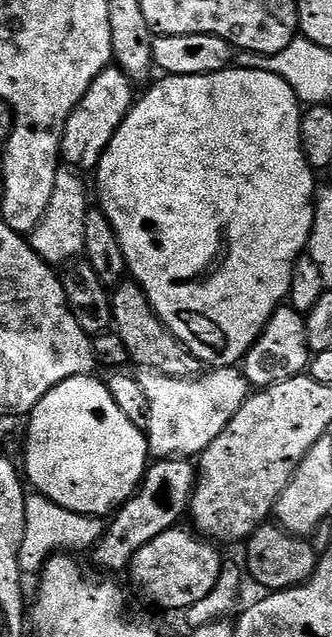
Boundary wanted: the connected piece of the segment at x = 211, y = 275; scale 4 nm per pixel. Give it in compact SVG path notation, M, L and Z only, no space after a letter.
M231 66L223 72L209 72L207 76L166 76L159 84L151 83L146 93L137 97L136 103L124 122L116 130L112 142L104 150L96 169L98 175L98 200L102 212L112 222L120 250L126 259L129 275L148 294L148 302L166 324L167 330L203 365L229 368L237 365L246 351L258 341L272 314L289 297L292 270L299 256L307 251L310 231L314 225L315 169L304 158L300 142L300 122L303 109L298 95L271 72L255 68Z

